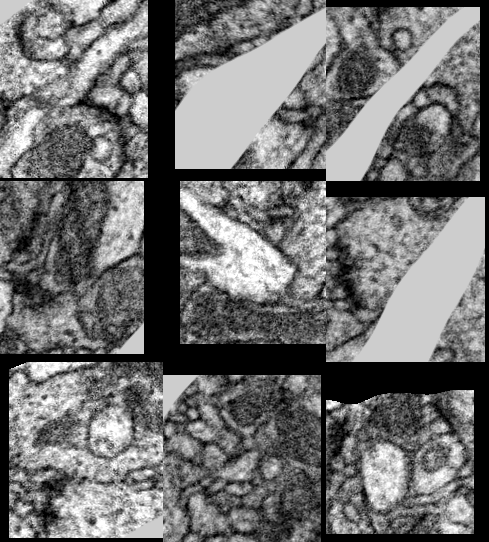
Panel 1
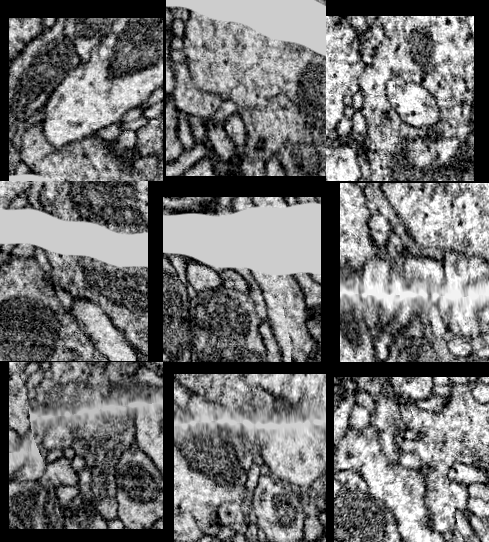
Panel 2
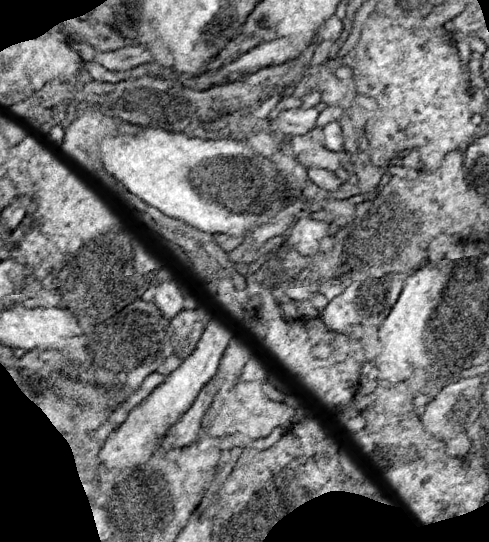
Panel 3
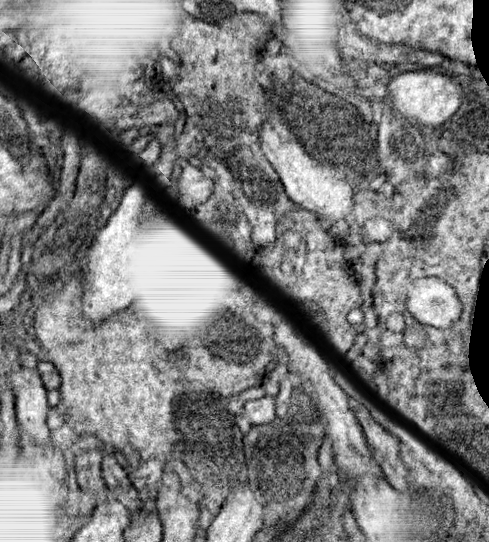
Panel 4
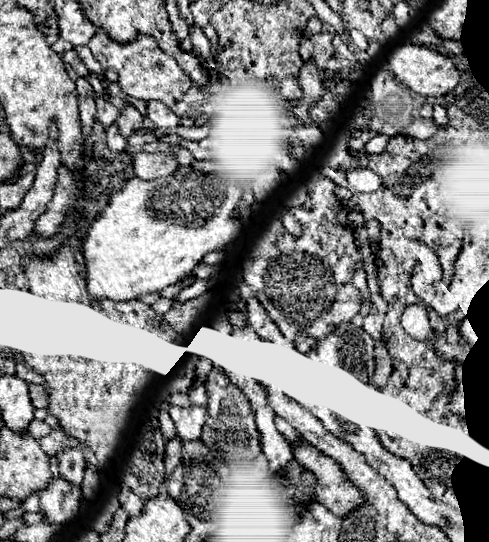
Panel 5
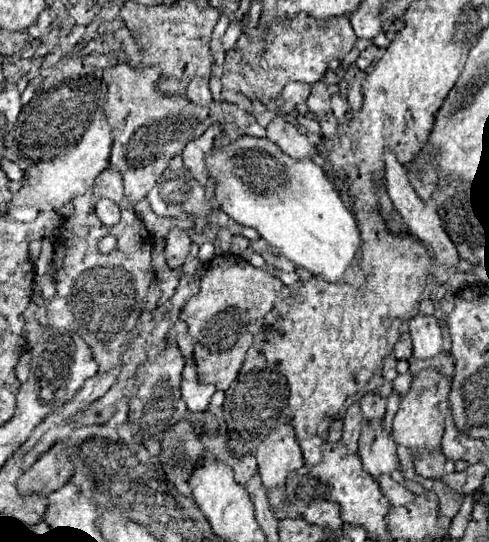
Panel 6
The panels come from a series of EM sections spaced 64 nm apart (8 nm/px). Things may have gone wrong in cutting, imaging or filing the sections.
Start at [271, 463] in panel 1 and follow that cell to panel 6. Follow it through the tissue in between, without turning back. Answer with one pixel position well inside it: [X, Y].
[294, 146]

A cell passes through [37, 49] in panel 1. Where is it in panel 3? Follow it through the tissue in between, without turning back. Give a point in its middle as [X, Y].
[148, 505]

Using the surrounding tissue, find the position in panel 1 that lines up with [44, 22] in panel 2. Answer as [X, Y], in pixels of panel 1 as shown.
[313, 541]

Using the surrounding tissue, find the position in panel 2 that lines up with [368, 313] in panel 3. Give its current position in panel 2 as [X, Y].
[148, 489]

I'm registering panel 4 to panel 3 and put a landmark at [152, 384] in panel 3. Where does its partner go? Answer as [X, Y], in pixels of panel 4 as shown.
[327, 458]

